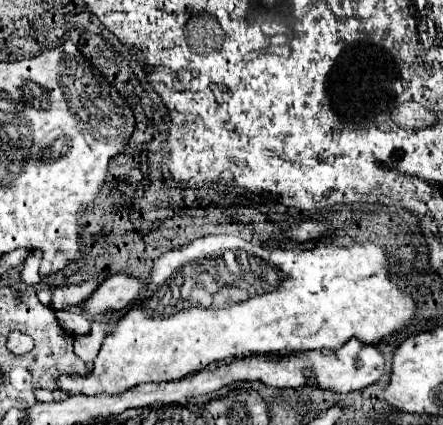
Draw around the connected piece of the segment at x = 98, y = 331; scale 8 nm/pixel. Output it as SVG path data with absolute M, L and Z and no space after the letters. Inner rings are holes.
M97 321L91 325L91 331L87 335L79 335L75 337L75 353L87 363L91 365L99 353L101 341L105 339L105 335L111 331L111 323L109 321Z

